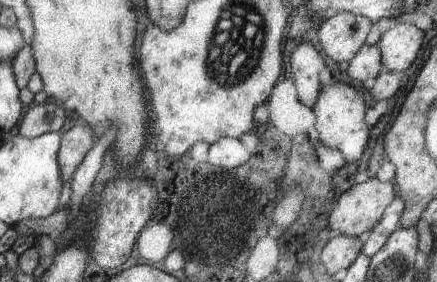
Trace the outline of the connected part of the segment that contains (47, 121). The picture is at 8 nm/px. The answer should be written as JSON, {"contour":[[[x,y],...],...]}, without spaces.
{"contour":[[[52,100],[30,108],[20,124],[20,134],[34,140],[34,138],[40,138],[44,134],[60,132],[60,128],[64,126],[64,118],[66,118],[64,110],[66,108],[58,106]]]}

